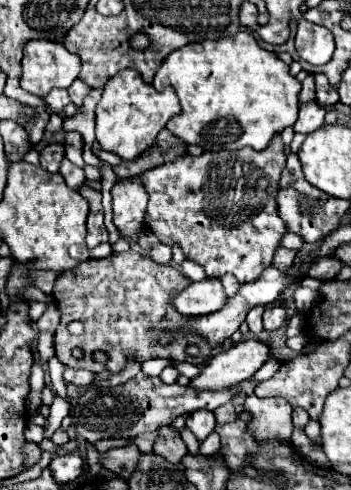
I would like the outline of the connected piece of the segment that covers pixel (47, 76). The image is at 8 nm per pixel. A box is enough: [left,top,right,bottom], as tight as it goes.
[21,40,81,98]

